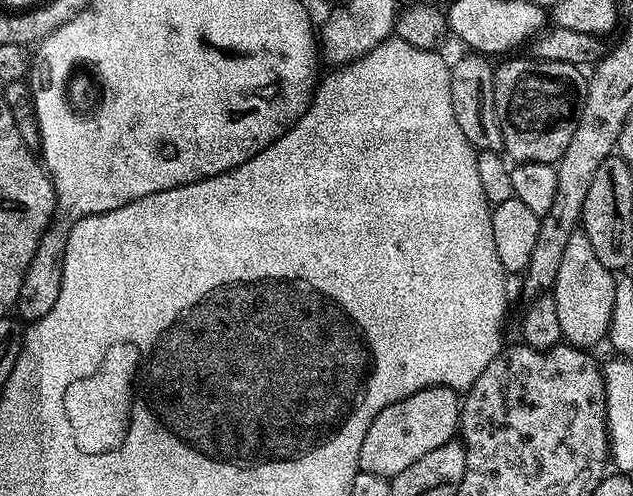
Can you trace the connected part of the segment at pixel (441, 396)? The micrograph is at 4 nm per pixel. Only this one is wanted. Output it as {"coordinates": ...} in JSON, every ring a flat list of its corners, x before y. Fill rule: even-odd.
{"coordinates":[[442,386,422,388,417,394,401,402,386,404,381,414,377,414,377,418,373,418,371,425,365,430,365,442,361,442,359,455,360,469,388,478,401,474,401,470,413,466,413,462,429,454,429,450,456,439,460,431,460,411,460,393,454,388]]}

